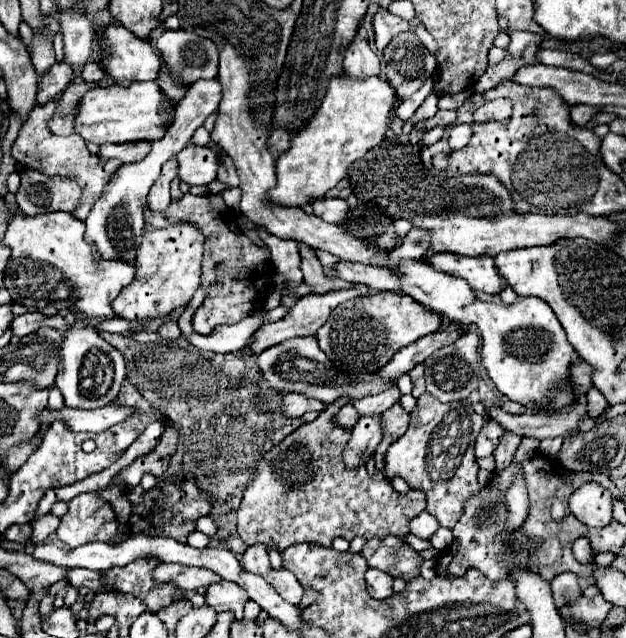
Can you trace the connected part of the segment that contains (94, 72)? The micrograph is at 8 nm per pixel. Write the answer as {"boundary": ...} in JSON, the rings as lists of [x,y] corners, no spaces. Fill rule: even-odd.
{"boundary":[[[87,63],[83,69],[81,69],[81,77],[87,81],[87,83],[99,83],[103,77],[105,77],[105,71],[99,67],[99,63]]]}

